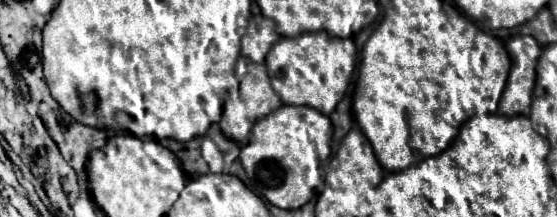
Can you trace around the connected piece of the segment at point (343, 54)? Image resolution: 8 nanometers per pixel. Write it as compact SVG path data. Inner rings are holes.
M309 32L299 38L281 38L269 52L265 66L273 90L283 104L311 106L329 116L343 98L355 70L355 44L349 38L329 38L325 32Z

